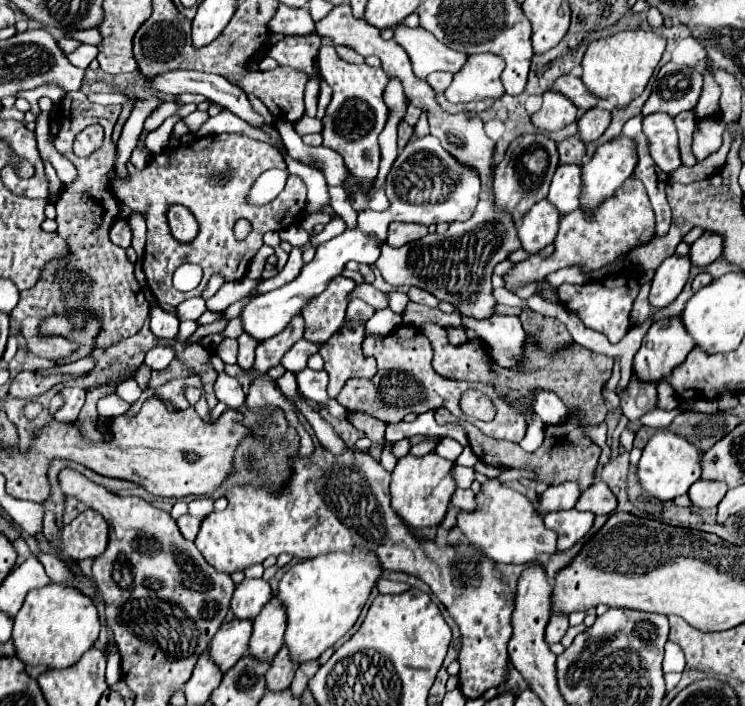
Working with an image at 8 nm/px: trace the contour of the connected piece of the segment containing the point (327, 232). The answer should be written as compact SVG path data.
M335 217L335 219L331 219L331 221L325 225L325 229L323 229L321 233L317 233L315 237L311 237L311 243L317 247L317 245L321 245L321 243L329 241L331 237L339 235L339 233L341 233L341 231L345 231L345 229L347 229L345 221L343 221L341 217Z

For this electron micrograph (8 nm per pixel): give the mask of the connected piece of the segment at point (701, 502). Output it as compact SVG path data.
M697 481L689 489L689 497L693 501L693 507L697 509L707 509L707 507L717 507L719 501L727 493L727 485L723 481Z

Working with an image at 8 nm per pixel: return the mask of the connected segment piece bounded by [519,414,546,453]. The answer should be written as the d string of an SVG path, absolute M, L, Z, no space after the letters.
M535 414L531 423L528 425L525 437L519 443L520 446L529 453L537 450L543 442L545 427L540 417Z

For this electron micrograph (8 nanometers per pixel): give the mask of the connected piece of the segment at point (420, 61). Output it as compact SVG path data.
M405 25L395 27L395 41L407 51L411 63L413 63L413 73L419 79L425 79L429 73L435 71L449 71L457 73L467 57L465 53L457 53L437 41L429 31L417 27L409 29Z

